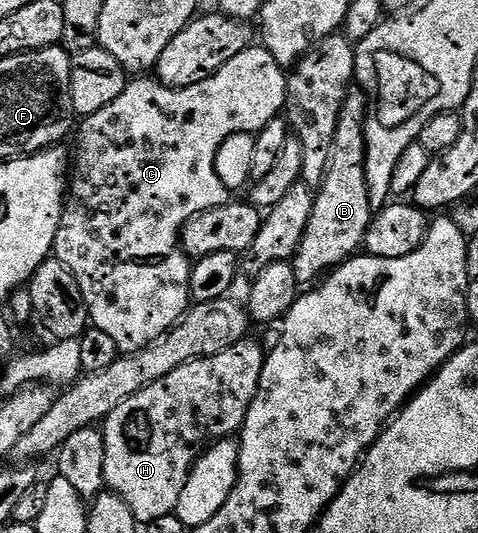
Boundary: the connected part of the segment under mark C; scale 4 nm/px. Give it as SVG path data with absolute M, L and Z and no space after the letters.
M250 45L246 51L231 57L227 65L220 67L214 75L199 81L195 85L186 87L165 87L157 82L153 77L137 77L134 81L126 82L123 93L111 101L111 105L106 105L99 109L99 113L91 113L80 120L76 128L77 135L77 155L71 159L71 178L67 183L67 194L65 197L65 207L61 211L59 229L55 233L53 242L53 255L79 281L79 289L83 293L83 301L89 310L89 317L92 326L103 329L115 341L118 352L128 353L143 349L163 333L167 333L171 328L180 323L185 312L191 306L189 298L189 272L191 270L191 260L184 251L181 250L181 231L199 213L207 209L215 209L219 205L230 202L231 192L219 181L219 173L215 173L215 157L227 141L235 133L256 133L265 128L271 120L278 118L285 109L285 94L287 93L287 71L271 57L271 53L263 45Z

